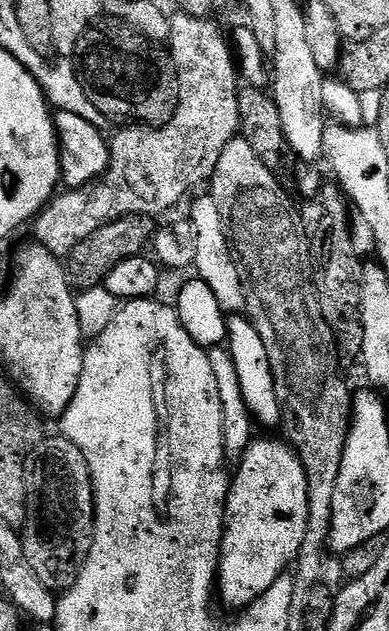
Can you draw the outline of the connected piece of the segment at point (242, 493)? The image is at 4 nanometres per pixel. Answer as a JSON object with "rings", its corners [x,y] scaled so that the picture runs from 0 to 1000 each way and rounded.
{"rings":[[[656,696],[643,708],[622,718],[609,731],[612,750],[599,750],[591,761],[591,781],[581,784],[581,842],[571,846],[571,878],[560,897],[560,910],[555,914],[555,932],[566,940],[566,951],[584,957],[599,967],[630,967],[640,957],[668,949],[692,932],[738,905],[735,899],[753,895],[766,886],[766,873],[781,859],[781,846],[792,834],[792,764],[787,762],[787,746],[781,739],[766,731],[766,719],[756,715],[743,702],[722,704],[715,697],[663,697]]]}

